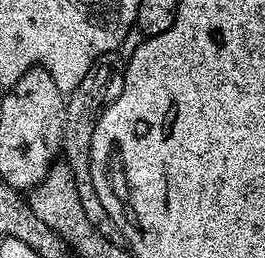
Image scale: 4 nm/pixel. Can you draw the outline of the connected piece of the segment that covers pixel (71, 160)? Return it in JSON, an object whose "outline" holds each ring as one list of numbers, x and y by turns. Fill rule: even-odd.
{"outline":[[118,53,100,57,88,73,88,77,84,77,84,81,80,81,76,90,69,92,66,101,66,132,62,138,60,152,61,158,72,169,80,193,80,201,84,205,84,213,88,213,88,221,92,221,92,225,96,225,96,229,100,229,100,233,104,233,113,240,119,238,118,226,116,221,112,221,108,209,104,209,104,205,100,205,100,197,96,197,96,189,92,185,90,158,92,157,92,133,96,133,96,125,99,117,102,116,102,110,112,101,116,101,116,97,120,97,120,93,124,89,123,70,124,60]]}

